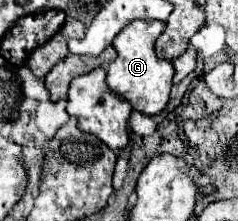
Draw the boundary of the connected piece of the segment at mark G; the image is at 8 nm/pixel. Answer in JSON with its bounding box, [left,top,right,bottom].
[107,20,173,116]

